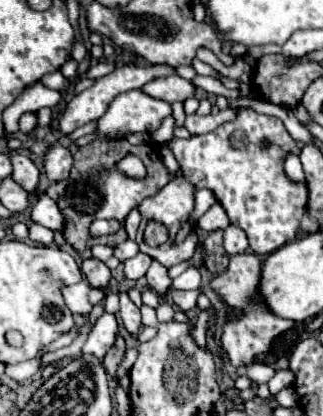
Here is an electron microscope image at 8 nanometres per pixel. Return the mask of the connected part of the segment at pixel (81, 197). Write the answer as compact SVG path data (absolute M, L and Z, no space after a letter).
M93 141L85 147L81 147L75 155L73 155L73 169L71 169L71 175L67 179L67 189L65 189L65 181L61 183L53 183L49 189L47 189L47 195L51 199L55 199L55 203L59 205L59 211L65 219L65 227L63 227L63 237L65 241L77 251L77 253L83 253L87 247L95 245L95 243L107 243L107 245L119 245L127 239L127 233L123 229L119 229L115 235L109 235L109 237L101 237L101 239L91 239L89 237L89 223L95 219L93 215L93 197L95 201L101 197L101 209L99 211L99 219L117 219L121 225L125 221L125 217L129 215L129 211L139 205L145 197L153 195L157 189L161 189L163 185L167 185L173 175L167 173L161 157L157 151L153 151L151 147L147 145L139 145L133 149L135 155L139 155L147 167L147 177L145 181L141 183L131 183L135 179L129 179L125 175L121 175L117 169L115 169L115 163L109 159L109 141Z

